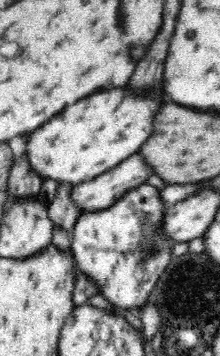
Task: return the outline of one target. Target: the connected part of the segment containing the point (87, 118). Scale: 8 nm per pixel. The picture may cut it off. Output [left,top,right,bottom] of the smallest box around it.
[26,86,162,187]

